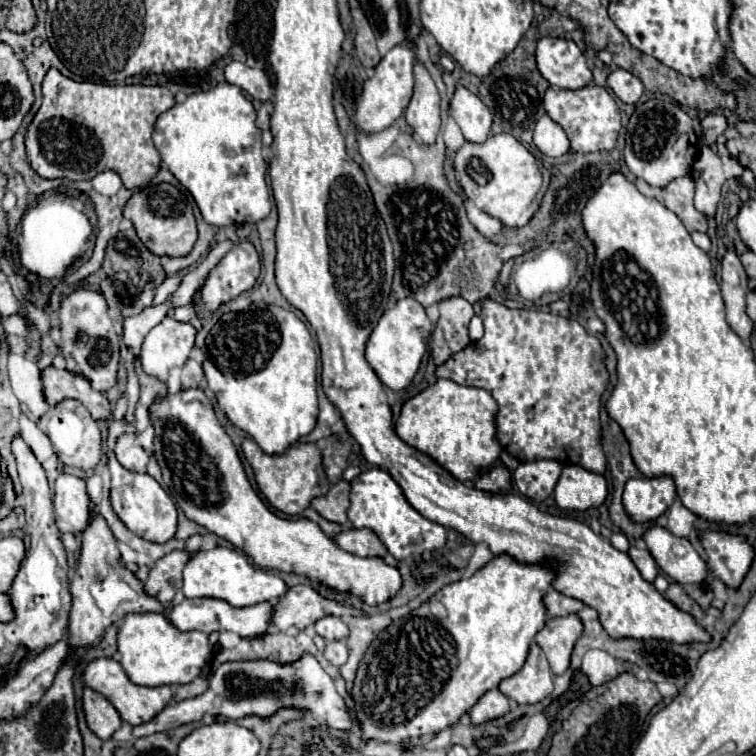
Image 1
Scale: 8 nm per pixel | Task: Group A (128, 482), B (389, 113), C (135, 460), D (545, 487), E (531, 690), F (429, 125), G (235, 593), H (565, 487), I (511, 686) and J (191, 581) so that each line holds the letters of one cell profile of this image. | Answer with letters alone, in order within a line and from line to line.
A
B
C
D
E I
F
G J
H

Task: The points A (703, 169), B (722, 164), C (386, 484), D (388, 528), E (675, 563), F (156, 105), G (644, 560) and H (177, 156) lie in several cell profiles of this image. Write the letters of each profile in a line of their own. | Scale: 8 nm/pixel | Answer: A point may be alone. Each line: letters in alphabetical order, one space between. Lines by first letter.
A B
C D
E
F
G
H

